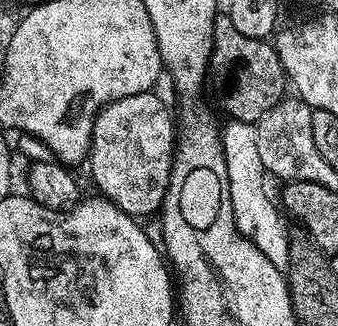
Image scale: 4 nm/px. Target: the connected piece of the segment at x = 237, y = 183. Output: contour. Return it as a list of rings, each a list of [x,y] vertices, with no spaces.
[[[227,120],[220,129],[222,138],[222,154],[226,160],[228,171],[228,183],[230,184],[230,202],[232,203],[232,215],[234,226],[239,233],[251,241],[278,270],[282,271],[290,263],[291,237],[286,235],[287,222],[280,212],[279,206],[270,202],[266,194],[266,181],[268,174],[264,163],[260,163],[260,151],[256,148],[256,131],[254,125],[248,121]]]

